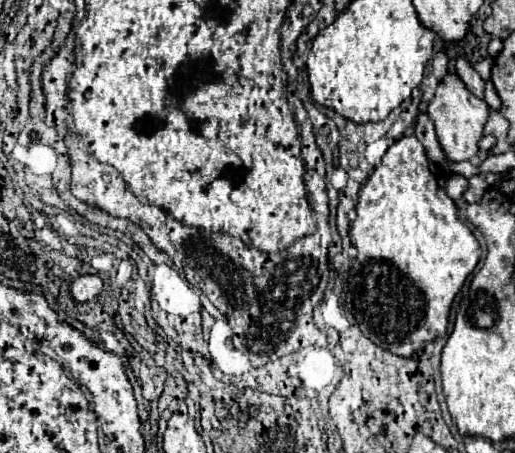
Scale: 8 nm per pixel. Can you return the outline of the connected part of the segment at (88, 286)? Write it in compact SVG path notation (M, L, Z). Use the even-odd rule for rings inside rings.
M78 276L72 286L70 286L70 294L76 302L88 302L92 298L96 298L102 292L102 280L100 276Z

